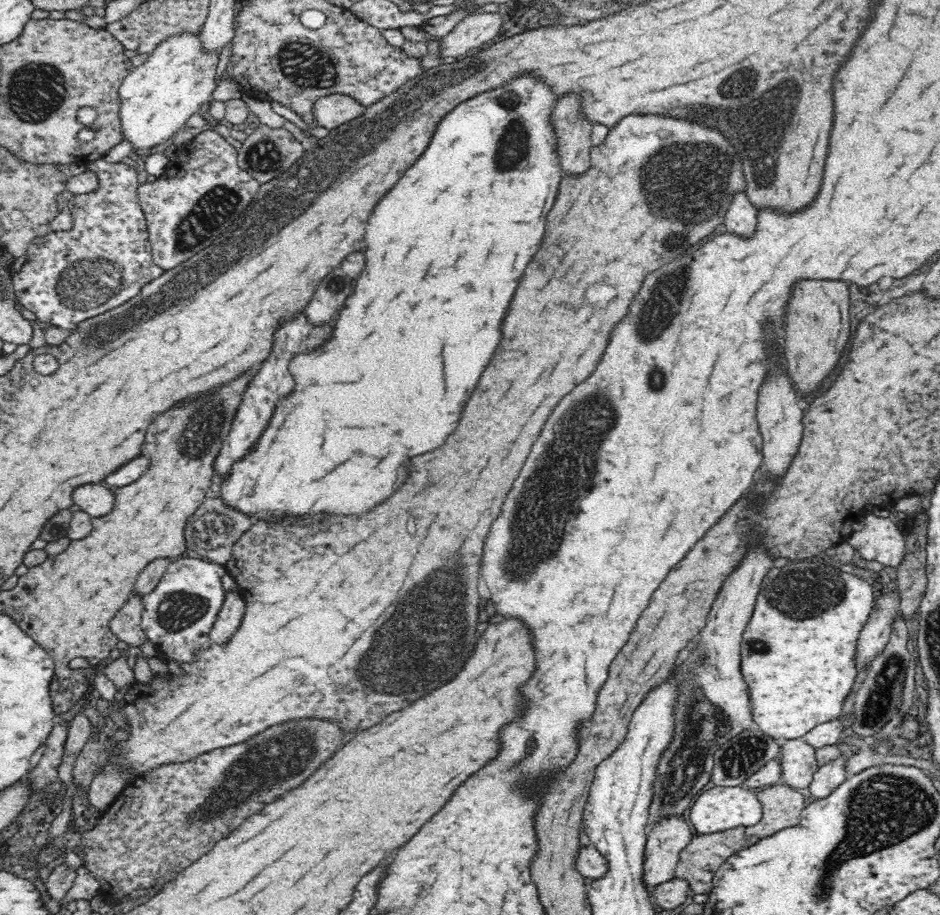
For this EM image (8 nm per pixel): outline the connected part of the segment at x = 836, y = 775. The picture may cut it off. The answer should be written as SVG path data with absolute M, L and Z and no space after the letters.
M840 754L835 760L820 765L809 786L812 796L826 798L846 780L846 763L849 758Z

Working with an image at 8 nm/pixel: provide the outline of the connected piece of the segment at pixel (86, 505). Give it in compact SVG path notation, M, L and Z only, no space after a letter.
M84 484L74 490L74 502L91 517L104 516L113 509L115 493L102 484Z

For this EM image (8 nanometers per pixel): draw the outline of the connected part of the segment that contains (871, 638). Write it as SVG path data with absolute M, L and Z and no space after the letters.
M898 591L883 594L875 600L875 607L858 636L858 662L854 662L858 668L864 668L868 672L872 661L882 654L890 638L892 618L900 613L899 604Z

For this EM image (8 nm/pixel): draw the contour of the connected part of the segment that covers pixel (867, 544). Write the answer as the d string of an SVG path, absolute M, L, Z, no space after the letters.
M867 513L864 528L847 539L864 560L877 560L886 566L898 566L906 550L906 538L898 523Z

